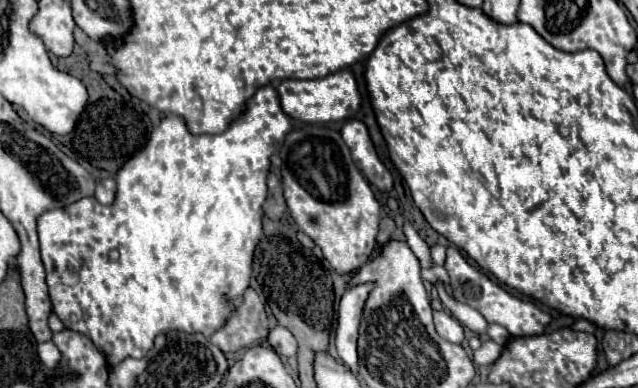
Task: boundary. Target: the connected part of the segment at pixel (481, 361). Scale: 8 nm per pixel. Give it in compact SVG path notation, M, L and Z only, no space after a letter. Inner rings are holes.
M483 339L483 345L475 351L473 361L477 365L493 365L499 359L501 351L503 351L503 347L497 345L493 339Z

